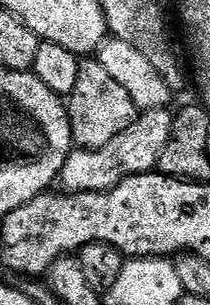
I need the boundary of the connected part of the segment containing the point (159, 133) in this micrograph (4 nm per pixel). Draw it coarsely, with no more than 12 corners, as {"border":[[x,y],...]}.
{"border":[[163,108],[104,148],[71,150],[60,175],[70,192],[110,190],[151,173],[174,131]]}

